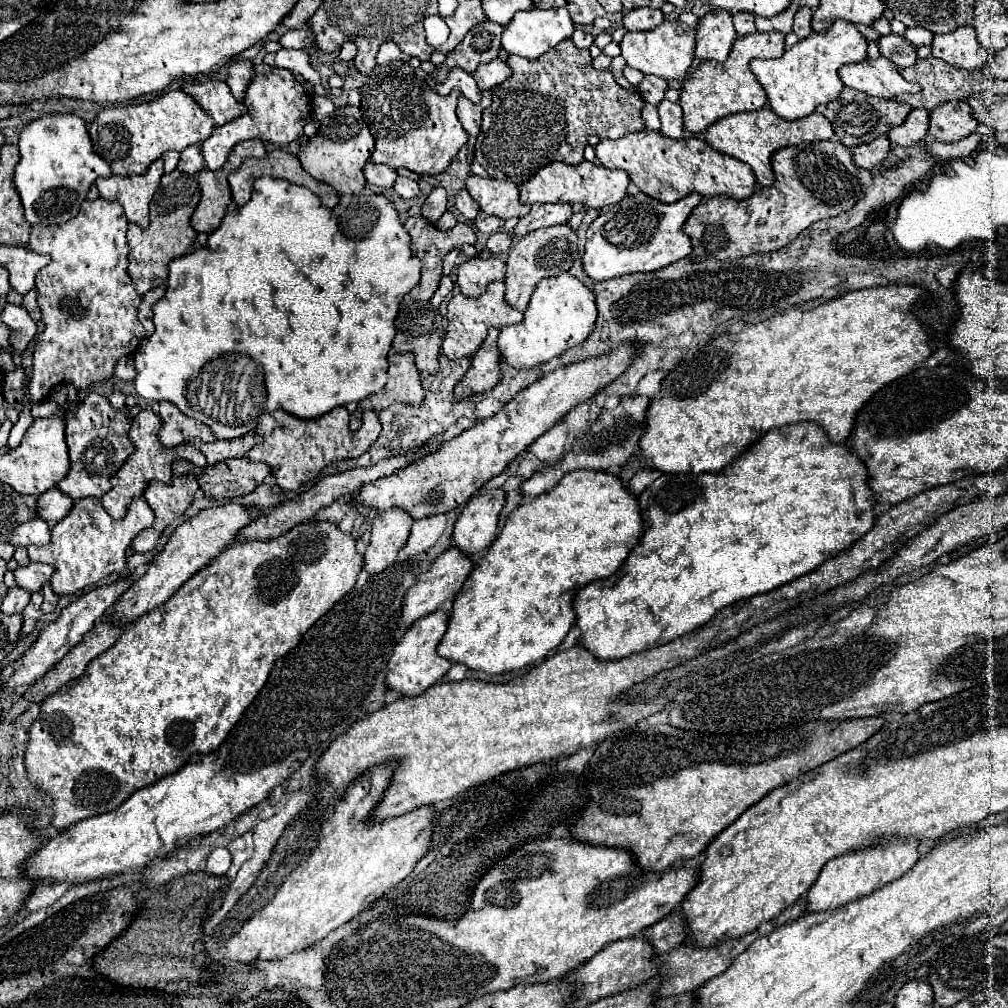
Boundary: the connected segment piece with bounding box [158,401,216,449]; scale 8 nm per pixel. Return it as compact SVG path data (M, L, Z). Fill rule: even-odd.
M160 401L158 405L158 415L162 417L162 429L160 429L160 439L164 447L176 447L192 437L200 437L204 443L214 443L216 437L210 431L208 425L202 421L196 421L192 417L186 417L174 403L170 401Z

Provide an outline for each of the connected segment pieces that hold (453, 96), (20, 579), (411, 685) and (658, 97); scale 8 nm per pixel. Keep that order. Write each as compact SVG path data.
M402 59L376 65L360 87L360 95L362 117L376 139L372 153L374 163L384 163L394 169L406 167L420 175L438 175L450 165L452 157L468 139L468 133L456 117L458 89L446 97L438 95L426 81L418 79L416 71Z
M30 563L30 565L26 565L26 567L18 567L18 569L14 571L14 577L16 577L18 587L34 593L34 591L40 591L46 581L50 581L52 573L54 573L54 567L52 567L52 565Z
M436 611L430 613L418 621L414 621L408 631L404 633L402 641L394 647L390 659L388 659L388 673L386 673L386 687L400 693L402 697L418 697L418 693L424 693L428 687L432 687L452 665L450 661L444 661L436 653L436 643L442 639L448 625L448 613Z
M646 75L644 81L638 85L638 91L642 93L646 103L658 105L664 99L664 93L668 89L668 83L662 77L654 77L654 75Z

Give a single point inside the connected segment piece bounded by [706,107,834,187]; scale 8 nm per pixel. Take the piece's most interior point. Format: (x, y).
(752, 137)

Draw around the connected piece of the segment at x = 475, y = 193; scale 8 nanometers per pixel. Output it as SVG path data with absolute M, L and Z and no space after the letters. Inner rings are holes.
M470 175L466 179L466 189L470 197L480 205L480 209L488 215L508 219L522 217L530 211L528 205L518 201L518 185L514 185L512 181L496 181L490 177Z

